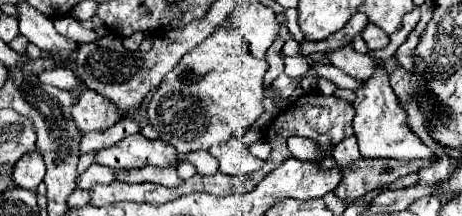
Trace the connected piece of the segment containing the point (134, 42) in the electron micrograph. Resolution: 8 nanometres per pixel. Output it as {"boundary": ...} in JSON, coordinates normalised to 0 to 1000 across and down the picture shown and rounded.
{"boundary":[[[290,153],[290,162],[281,162],[281,171],[268,171],[268,181],[264,181],[264,208],[268,208],[277,236],[294,236],[294,227],[303,218],[307,181],[325,181],[325,162],[316,162],[316,153]]]}

